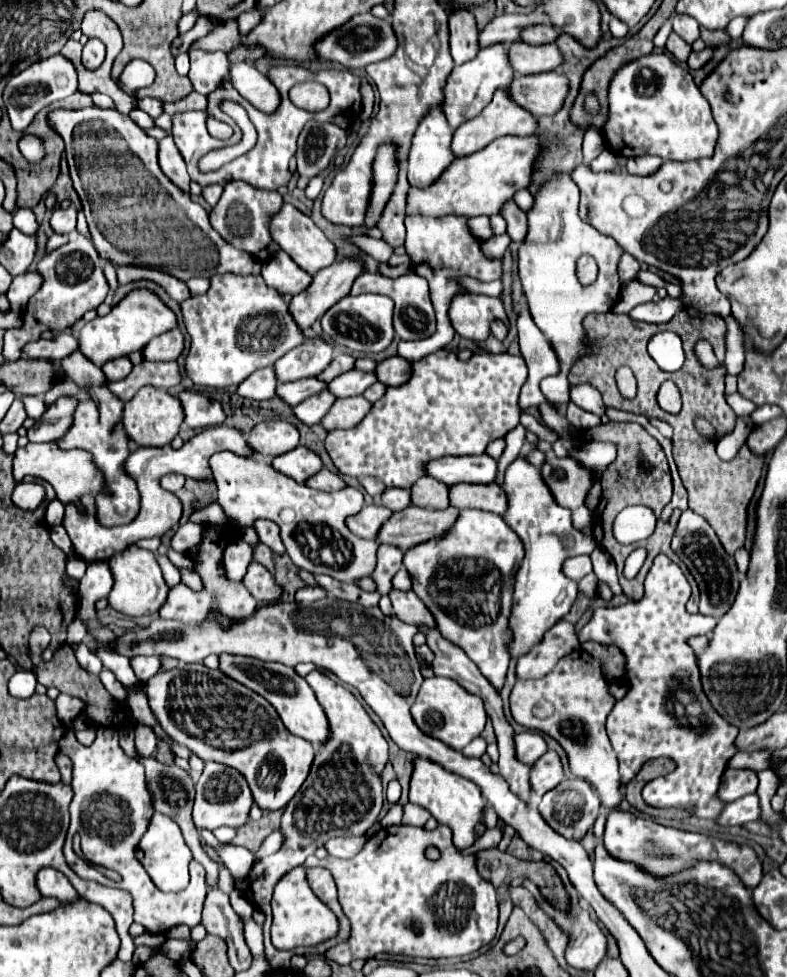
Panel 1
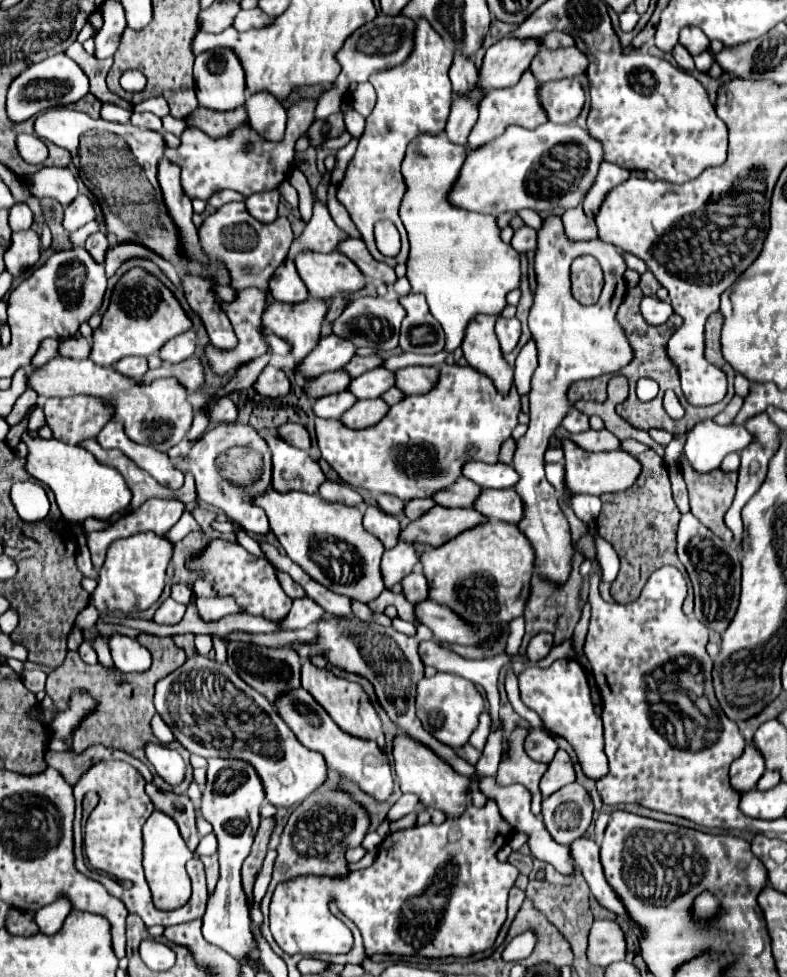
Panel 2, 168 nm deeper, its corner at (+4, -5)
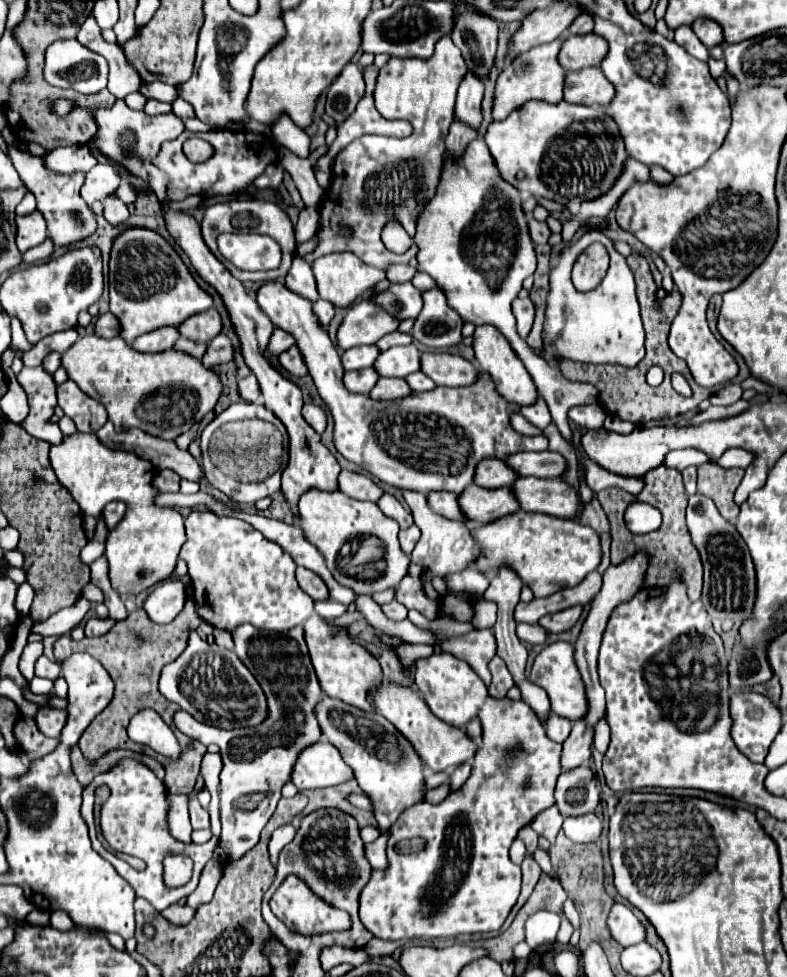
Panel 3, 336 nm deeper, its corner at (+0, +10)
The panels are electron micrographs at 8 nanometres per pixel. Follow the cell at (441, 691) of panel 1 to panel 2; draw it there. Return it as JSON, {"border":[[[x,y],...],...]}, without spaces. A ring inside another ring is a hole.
{"border":[[[437,672],[431,678],[423,678],[417,684],[417,718],[421,720],[423,728],[427,732],[431,732],[431,736],[435,736],[439,742],[459,750],[467,744],[469,736],[473,734],[473,730],[479,724],[479,716],[485,710],[483,706],[483,698],[477,692],[475,684],[455,676],[455,674],[443,674]]]}

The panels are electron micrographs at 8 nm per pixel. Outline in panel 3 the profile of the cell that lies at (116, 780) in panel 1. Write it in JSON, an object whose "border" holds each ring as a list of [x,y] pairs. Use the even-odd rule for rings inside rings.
{"border":[[[123,759],[117,769],[109,771],[105,775],[97,775],[91,785],[93,787],[107,785],[111,789],[111,797],[101,807],[101,829],[103,829],[105,839],[109,841],[109,845],[115,851],[123,851],[123,853],[139,857],[147,863],[145,871],[133,871],[133,881],[127,881],[135,889],[135,893],[139,897],[147,899],[157,911],[163,911],[171,903],[181,901],[187,895],[191,895],[195,891],[195,885],[199,883],[201,869],[213,857],[213,851],[217,849],[217,845],[221,845],[220,838],[212,836],[207,843],[195,844],[183,843],[183,841],[177,841],[175,837],[171,837],[169,823],[167,823],[167,809],[169,809],[167,791],[163,787],[163,783],[153,775],[153,771],[135,759]],[[167,855],[185,855],[193,861],[193,877],[183,887],[165,887],[163,859]]]}

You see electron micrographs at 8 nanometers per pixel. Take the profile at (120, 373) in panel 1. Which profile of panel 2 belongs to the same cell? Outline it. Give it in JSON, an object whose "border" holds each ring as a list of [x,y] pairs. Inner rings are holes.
{"border":[[[129,356],[127,360],[119,360],[119,364],[115,364],[113,368],[127,378],[137,378],[137,376],[143,376],[147,372],[147,360]]]}

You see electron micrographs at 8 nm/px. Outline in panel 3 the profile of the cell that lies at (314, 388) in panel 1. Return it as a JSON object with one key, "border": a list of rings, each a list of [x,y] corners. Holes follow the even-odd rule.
{"border":[[[363,345],[363,347],[351,347],[347,349],[343,355],[341,355],[341,361],[343,361],[343,367],[345,371],[351,371],[351,369],[365,369],[365,367],[371,367],[375,363],[375,359],[379,357],[379,349],[375,345]]]}

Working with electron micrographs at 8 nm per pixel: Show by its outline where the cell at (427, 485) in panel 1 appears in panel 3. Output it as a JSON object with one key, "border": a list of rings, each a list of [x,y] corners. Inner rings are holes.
{"border":[[[487,459],[479,463],[479,469],[475,473],[475,485],[497,489],[513,485],[515,479],[519,479],[519,473],[513,471],[505,461],[501,459]]]}

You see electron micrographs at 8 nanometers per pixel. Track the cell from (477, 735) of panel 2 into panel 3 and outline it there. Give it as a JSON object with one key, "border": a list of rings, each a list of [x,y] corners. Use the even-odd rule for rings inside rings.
{"border":[[[495,655],[495,657],[491,659],[491,663],[489,663],[489,671],[491,671],[491,675],[493,675],[493,683],[491,683],[491,687],[489,687],[491,697],[499,697],[499,699],[505,697],[507,691],[513,687],[513,677],[511,677],[505,661],[503,661],[499,655]]]}

